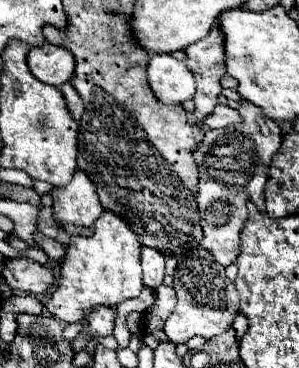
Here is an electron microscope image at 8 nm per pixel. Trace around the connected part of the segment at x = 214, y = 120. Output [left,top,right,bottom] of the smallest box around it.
[205,104,241,128]

